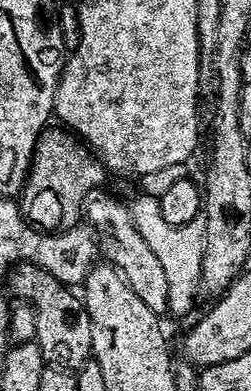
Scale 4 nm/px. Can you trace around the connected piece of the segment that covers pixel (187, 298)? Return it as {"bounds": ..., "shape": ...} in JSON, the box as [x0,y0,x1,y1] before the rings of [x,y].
{"bounds":[131,195,204,312],"shape":[[[155,195],[140,196],[131,201],[132,217],[138,226],[138,234],[146,238],[150,250],[158,254],[162,267],[166,269],[166,282],[170,282],[170,298],[168,299],[168,312],[188,312],[196,300],[196,288],[201,287],[200,263],[204,249],[204,226],[199,219],[190,221],[177,228],[169,226],[162,218],[160,201]]]}

